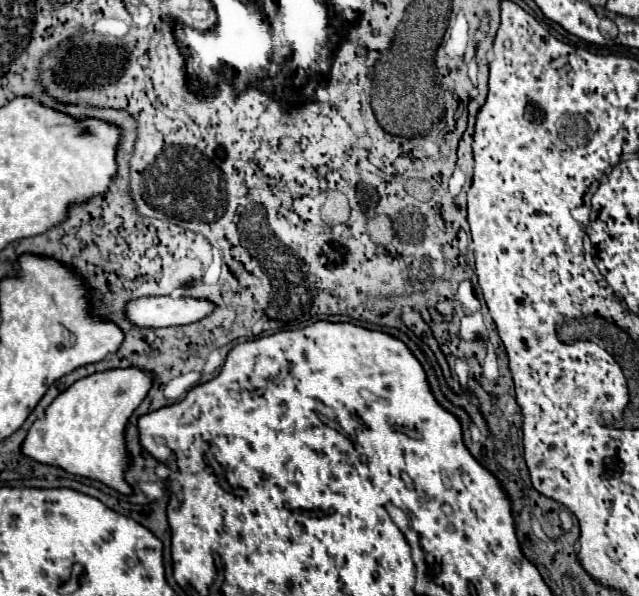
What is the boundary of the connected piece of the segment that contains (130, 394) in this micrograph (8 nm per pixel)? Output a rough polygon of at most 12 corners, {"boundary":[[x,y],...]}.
{"boundary":[[138,368],[74,382],[20,452],[134,490],[124,436],[152,376]]}

